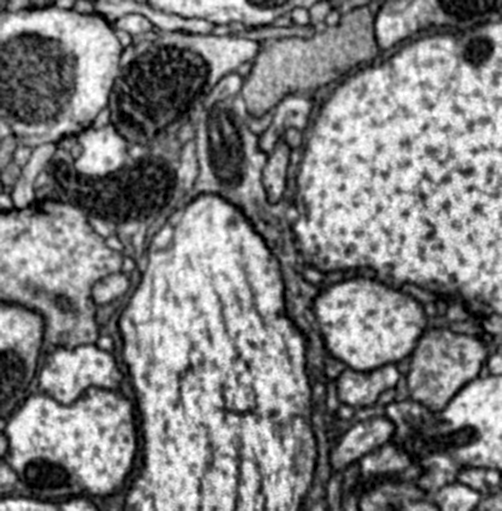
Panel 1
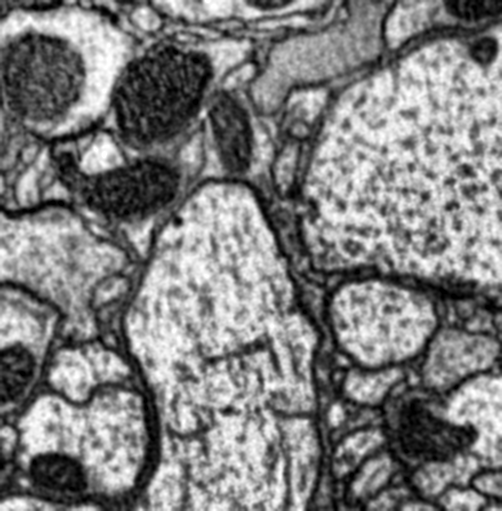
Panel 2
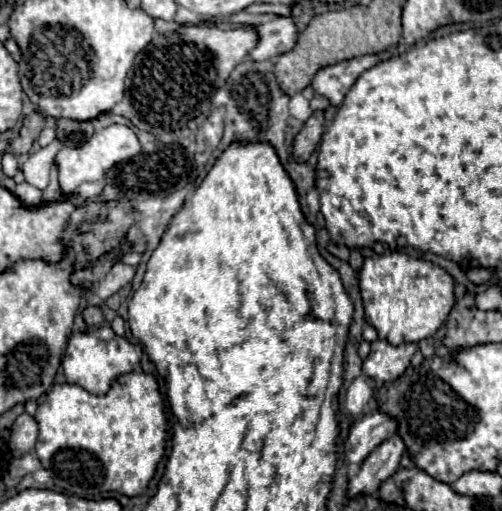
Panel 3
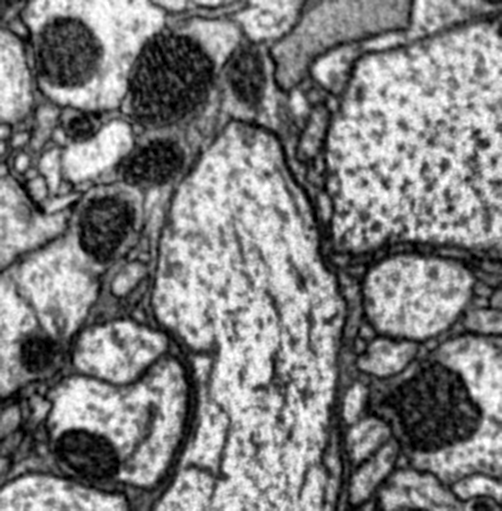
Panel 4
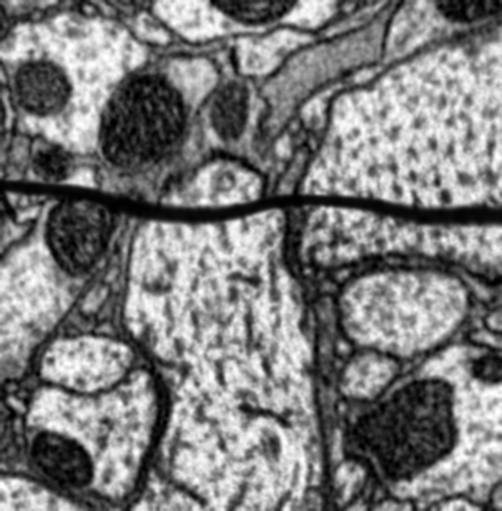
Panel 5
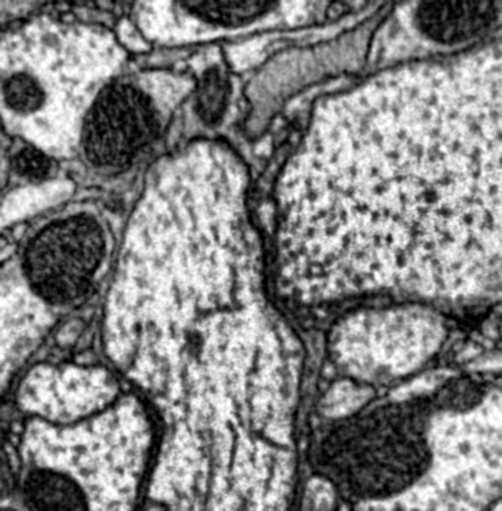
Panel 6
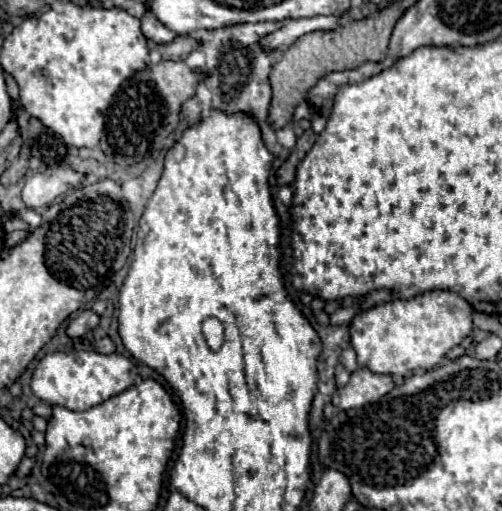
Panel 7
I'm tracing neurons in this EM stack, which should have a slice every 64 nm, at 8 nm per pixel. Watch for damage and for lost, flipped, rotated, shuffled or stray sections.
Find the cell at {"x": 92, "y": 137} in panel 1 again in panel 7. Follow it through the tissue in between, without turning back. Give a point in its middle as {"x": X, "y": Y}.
{"x": 42, "y": 189}

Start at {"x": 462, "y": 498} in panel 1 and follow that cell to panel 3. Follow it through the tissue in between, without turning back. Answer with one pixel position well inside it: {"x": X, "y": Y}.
{"x": 472, "y": 484}

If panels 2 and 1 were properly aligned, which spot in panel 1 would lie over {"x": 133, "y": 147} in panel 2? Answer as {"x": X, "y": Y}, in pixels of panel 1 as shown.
{"x": 126, "y": 150}

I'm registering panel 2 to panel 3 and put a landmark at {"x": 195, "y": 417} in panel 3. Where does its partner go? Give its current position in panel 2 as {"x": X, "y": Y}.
{"x": 185, "y": 432}

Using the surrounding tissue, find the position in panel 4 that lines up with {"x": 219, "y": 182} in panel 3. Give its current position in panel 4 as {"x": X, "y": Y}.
{"x": 216, "y": 177}

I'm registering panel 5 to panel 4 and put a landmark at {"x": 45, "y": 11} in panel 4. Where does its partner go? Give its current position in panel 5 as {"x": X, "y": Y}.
{"x": 17, "y": 46}

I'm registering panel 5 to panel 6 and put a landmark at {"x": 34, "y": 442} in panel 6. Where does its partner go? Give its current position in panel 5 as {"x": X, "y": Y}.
{"x": 48, "y": 410}

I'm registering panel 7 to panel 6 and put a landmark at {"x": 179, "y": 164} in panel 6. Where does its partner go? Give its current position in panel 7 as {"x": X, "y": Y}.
{"x": 199, "y": 151}

